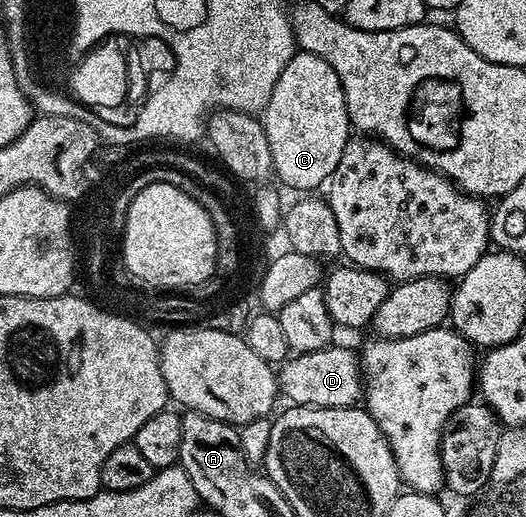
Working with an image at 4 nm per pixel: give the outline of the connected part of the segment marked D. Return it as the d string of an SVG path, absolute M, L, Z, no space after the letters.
M329 346L313 352L301 352L278 368L278 392L292 406L305 408L350 408L361 399L362 373L355 351Z

